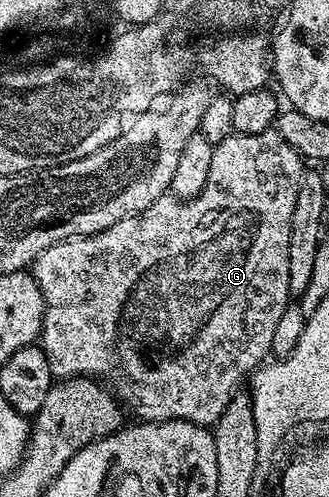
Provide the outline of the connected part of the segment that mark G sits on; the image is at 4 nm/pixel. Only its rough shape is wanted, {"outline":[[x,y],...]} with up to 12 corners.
{"outline":[[302,155],[34,259],[55,379],[213,427],[292,301]]}

